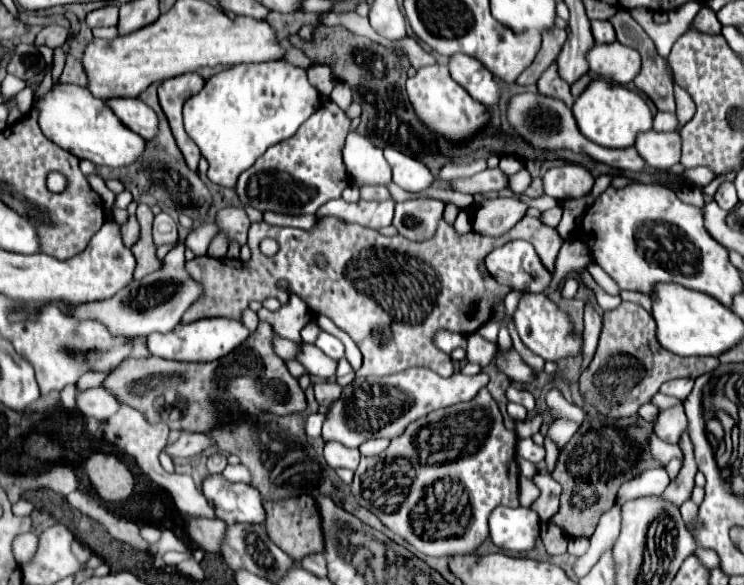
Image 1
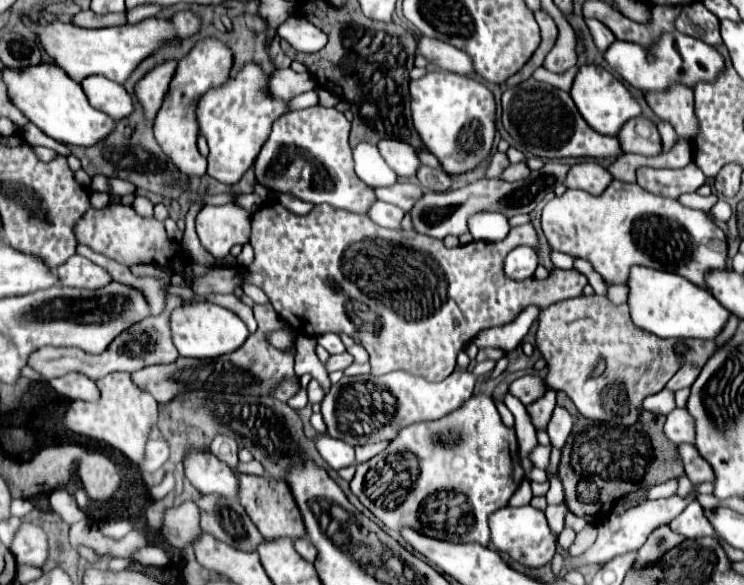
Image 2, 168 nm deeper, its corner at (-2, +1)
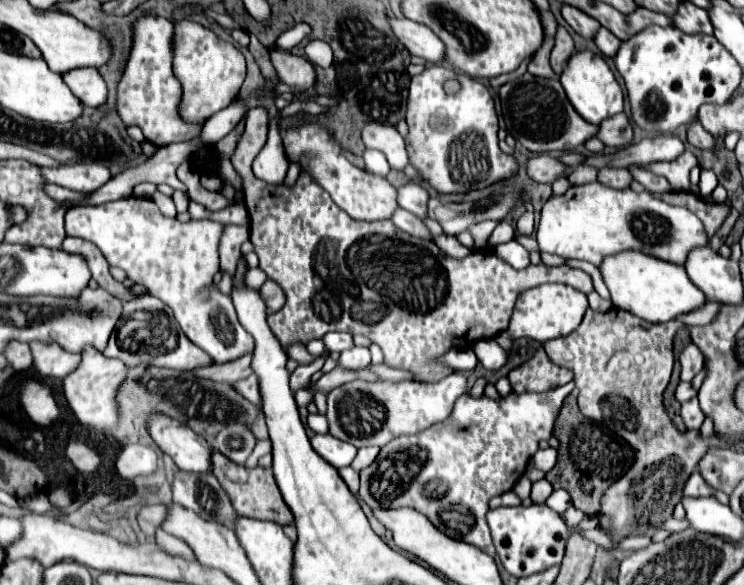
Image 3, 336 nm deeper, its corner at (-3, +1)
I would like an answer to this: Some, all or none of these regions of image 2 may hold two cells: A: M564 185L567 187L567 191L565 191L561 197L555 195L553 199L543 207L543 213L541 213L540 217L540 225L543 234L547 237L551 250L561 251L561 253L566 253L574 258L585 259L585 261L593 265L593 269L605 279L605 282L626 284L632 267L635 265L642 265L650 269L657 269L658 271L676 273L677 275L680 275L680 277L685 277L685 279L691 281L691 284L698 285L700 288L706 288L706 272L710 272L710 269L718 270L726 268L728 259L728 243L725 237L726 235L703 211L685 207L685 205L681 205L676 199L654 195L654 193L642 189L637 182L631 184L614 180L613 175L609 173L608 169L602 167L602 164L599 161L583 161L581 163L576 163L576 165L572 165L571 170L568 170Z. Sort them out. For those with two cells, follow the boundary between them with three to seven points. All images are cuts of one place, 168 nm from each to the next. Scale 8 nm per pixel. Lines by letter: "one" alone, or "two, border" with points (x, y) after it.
A: two, border (613, 179), (598, 194), (593, 194), (581, 188), (567, 188)

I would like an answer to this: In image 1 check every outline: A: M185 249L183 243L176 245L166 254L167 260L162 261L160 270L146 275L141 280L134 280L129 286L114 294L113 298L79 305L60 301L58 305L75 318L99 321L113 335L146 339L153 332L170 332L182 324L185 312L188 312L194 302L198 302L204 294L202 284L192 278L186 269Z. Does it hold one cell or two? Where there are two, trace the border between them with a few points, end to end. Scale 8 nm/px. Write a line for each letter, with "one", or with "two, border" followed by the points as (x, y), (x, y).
A: one

